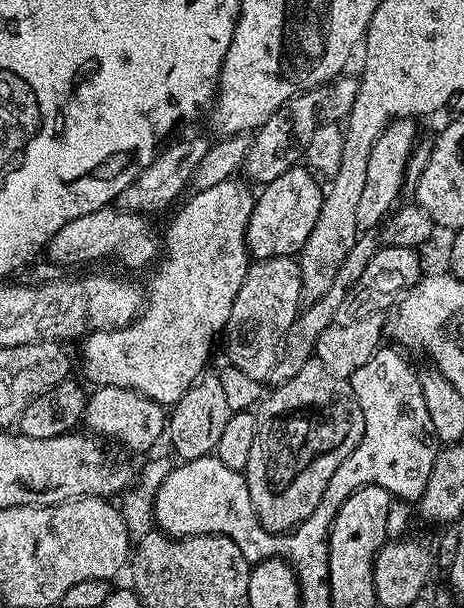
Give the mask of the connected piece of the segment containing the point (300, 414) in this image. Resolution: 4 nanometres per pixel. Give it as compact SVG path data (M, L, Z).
M314 359L271 392L257 406L257 439L245 476L257 519L271 533L290 533L313 515L329 479L361 443L365 419L350 384Z

